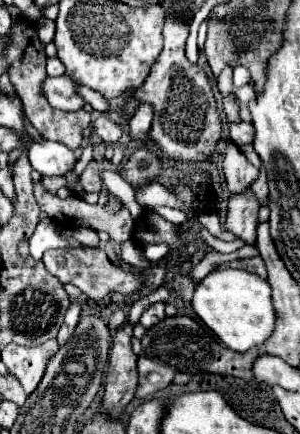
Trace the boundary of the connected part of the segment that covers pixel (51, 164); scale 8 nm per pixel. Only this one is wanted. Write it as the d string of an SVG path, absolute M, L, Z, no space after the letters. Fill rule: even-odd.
M40 141L40 143L32 143L30 147L30 165L44 177L52 177L52 175L66 175L68 171L74 169L78 157L72 149L68 149L62 143L52 143L52 141Z

